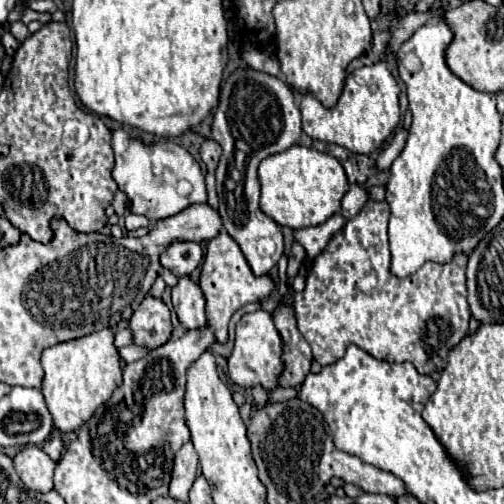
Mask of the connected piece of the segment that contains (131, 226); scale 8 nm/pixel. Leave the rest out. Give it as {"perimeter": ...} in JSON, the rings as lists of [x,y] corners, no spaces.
{"perimeter":[[[129,212],[125,216],[125,228],[127,230],[137,230],[141,226],[149,226],[149,220],[145,216],[139,216],[139,214],[133,214],[133,212]]]}

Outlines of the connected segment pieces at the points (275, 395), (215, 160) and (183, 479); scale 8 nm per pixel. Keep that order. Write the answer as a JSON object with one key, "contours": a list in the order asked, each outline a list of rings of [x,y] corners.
{"contours":[[[[278,387],[269,392],[271,402],[286,402],[297,396],[297,391],[294,388]]],[[[205,140],[201,146],[201,160],[205,164],[205,180],[207,180],[207,194],[209,198],[217,198],[215,194],[215,170],[219,164],[219,156],[221,156],[221,146],[215,140]]],[[[191,442],[183,444],[183,448],[179,448],[179,452],[175,454],[173,476],[171,476],[171,484],[169,484],[171,498],[187,502],[187,492],[197,478],[197,466],[199,466],[199,456],[197,456],[193,444]]]]}

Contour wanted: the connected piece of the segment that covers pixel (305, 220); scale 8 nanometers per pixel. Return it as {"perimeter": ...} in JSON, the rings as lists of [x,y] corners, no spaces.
{"perimeter":[[[291,146],[281,154],[267,156],[259,166],[261,210],[279,226],[307,228],[329,220],[339,208],[347,192],[347,176],[337,158],[305,146]]]}

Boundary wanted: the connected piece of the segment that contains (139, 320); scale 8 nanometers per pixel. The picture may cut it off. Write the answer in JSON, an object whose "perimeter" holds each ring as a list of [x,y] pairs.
{"perimeter":[[[145,296],[143,304],[133,312],[129,328],[133,330],[135,344],[147,348],[159,348],[171,336],[169,308],[159,298]]]}

